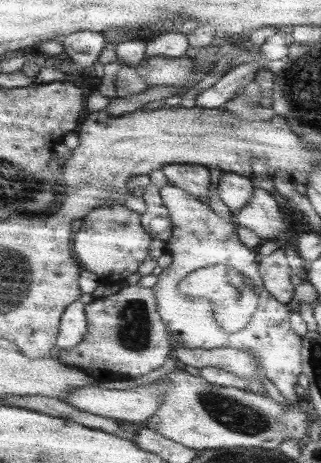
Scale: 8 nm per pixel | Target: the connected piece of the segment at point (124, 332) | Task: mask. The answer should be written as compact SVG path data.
M140 285L126 287L118 295L110 295L106 299L94 299L88 305L88 335L84 341L68 351L60 353L60 363L62 365L72 365L88 375L92 375L98 383L102 381L128 381L128 379L138 379L142 375L148 375L162 367L172 351L172 341L170 341L170 329L166 323L162 323L160 315L160 305L156 299L154 289L144 289Z

